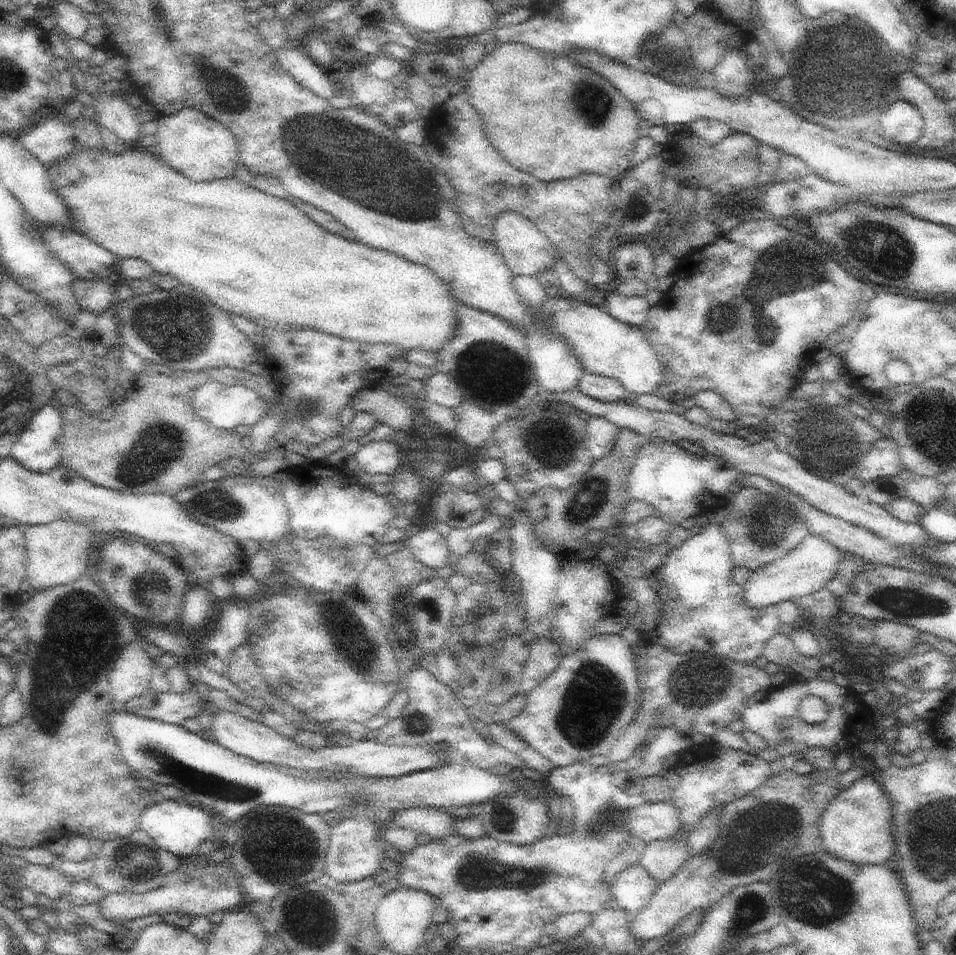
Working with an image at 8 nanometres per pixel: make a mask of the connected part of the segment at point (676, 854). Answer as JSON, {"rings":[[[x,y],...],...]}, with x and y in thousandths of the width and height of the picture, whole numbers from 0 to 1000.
{"rings":[[[718,873],[678,883],[668,904],[690,924],[701,921],[723,897]]]}

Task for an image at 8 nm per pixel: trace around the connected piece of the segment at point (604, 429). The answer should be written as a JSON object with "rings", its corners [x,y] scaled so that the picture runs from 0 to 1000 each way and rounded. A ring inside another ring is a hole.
{"rings":[[[617,437],[611,460],[613,471],[621,482],[634,479],[643,468],[647,448],[635,438]]]}

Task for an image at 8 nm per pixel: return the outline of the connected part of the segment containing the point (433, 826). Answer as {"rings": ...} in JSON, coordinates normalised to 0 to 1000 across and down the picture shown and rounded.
{"rings":[[[431,845],[413,848],[410,855],[412,866],[433,869],[436,873],[449,873],[452,879],[464,877],[476,869],[475,855],[460,845]]]}

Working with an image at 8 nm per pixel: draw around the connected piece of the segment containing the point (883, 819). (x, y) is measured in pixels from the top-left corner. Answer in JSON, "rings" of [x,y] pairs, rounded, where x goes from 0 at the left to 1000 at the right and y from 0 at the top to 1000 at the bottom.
{"rings":[[[905,810],[886,826],[880,827],[874,836],[868,839],[864,850],[859,854],[859,879],[862,881],[862,888],[867,895],[878,896],[895,906],[925,906],[937,890],[937,880],[933,875],[934,863],[934,844],[927,828],[917,815]]]}

